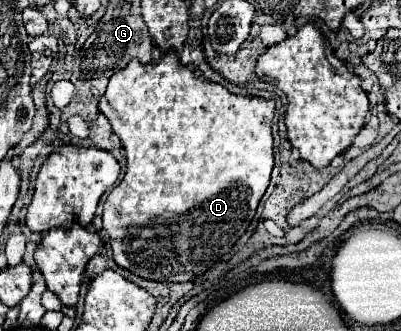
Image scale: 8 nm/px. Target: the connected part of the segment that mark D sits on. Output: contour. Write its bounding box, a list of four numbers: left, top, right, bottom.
[98,53,274,283]

